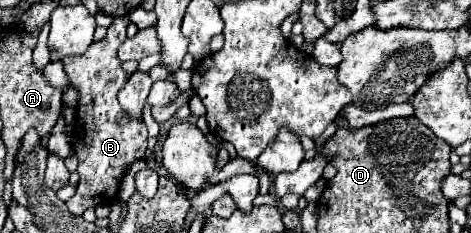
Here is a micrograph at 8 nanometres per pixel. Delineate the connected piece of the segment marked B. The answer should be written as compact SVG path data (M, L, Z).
M128 16L116 17L107 28L102 41L94 41L86 53L68 55L62 59L64 71L70 83L80 91L80 101L76 107L76 125L72 133L74 153L78 157L80 183L76 195L68 201L70 213L82 215L88 207L96 207L102 201L112 203L118 197L118 189L124 177L124 167L134 159L144 157L148 131L142 119L134 119L124 113L118 103L118 91L128 83L130 75L122 69L122 61L116 57L118 47L127 38Z

